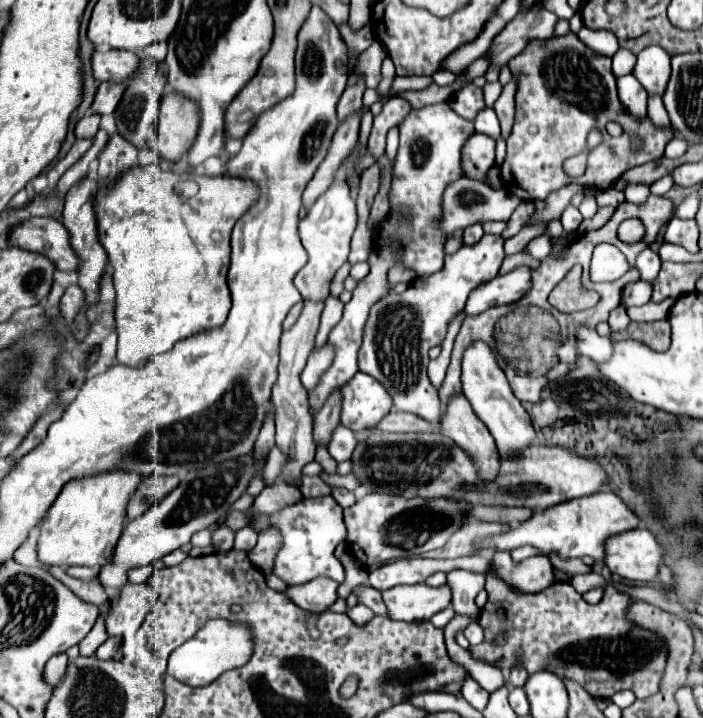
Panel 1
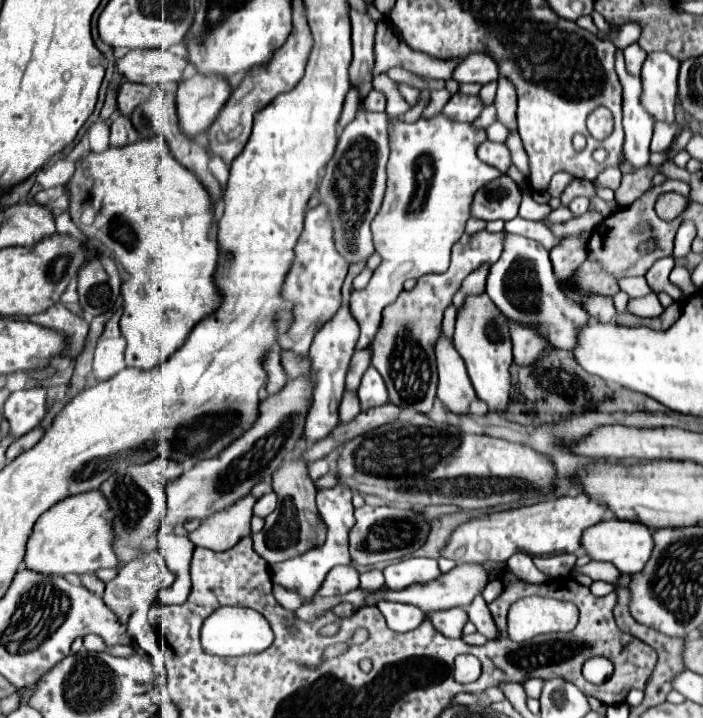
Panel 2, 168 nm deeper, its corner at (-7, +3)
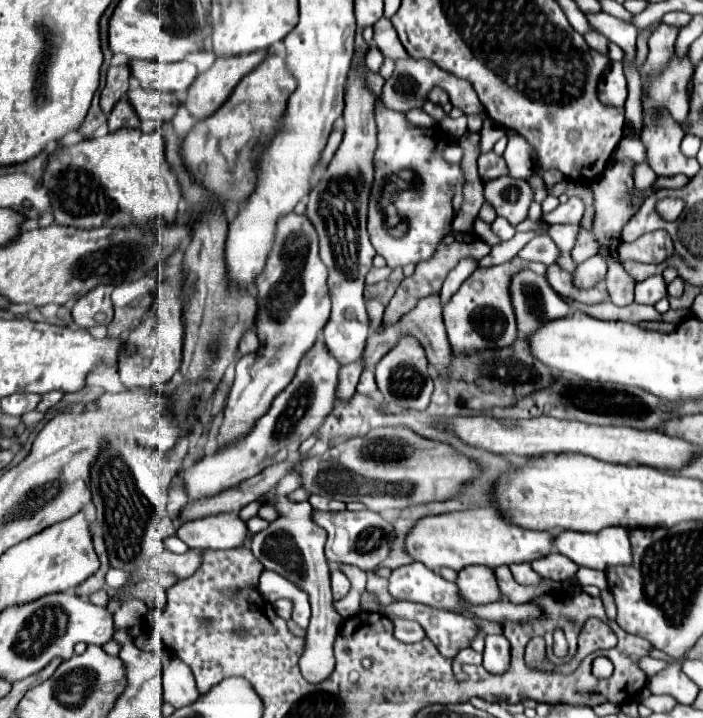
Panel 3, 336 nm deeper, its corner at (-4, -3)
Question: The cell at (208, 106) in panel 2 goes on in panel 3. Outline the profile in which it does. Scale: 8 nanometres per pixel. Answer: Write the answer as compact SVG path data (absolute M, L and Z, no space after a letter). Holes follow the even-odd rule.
M258 50L256 54L246 54L240 58L218 58L208 72L198 74L196 82L188 90L188 100L184 106L192 112L194 120L208 118L224 104L234 86L266 58L268 50Z

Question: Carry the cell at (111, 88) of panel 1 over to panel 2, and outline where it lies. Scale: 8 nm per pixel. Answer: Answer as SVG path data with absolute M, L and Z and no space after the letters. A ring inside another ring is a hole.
M119 82L117 84L117 108L123 116L129 116L135 106L151 96L151 86L135 84L135 82Z

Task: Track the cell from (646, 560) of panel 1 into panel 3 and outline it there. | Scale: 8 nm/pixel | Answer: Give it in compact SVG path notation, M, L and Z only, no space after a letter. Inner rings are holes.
M610 526L594 534L562 530L554 536L554 550L568 556L578 566L594 570L632 562L628 530L622 526Z

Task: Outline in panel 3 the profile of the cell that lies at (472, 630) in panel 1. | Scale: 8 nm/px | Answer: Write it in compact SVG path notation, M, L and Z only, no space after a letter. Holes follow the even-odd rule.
M472 648L462 650L456 658L454 658L454 668L460 668L464 664L482 664L482 654L474 652Z

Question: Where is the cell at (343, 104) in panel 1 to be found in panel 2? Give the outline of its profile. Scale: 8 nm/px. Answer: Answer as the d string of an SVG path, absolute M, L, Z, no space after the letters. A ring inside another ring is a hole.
M387 20L377 22L373 76L379 76L393 66L401 66L423 78L449 80L461 62L463 60L435 60L423 52L415 52L401 40L401 36L397 36Z

